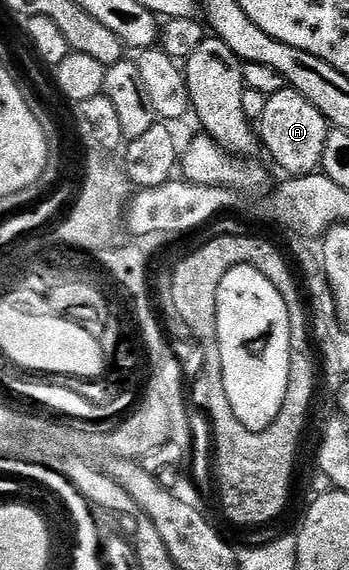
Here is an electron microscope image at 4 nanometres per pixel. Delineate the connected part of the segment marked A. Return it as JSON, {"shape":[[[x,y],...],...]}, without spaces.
{"shape":[[[284,87],[267,98],[265,111],[257,120],[257,136],[262,148],[265,153],[267,149],[277,168],[287,172],[288,178],[304,177],[322,166],[328,132],[329,122],[325,115],[321,115],[305,95],[290,87]]]}

